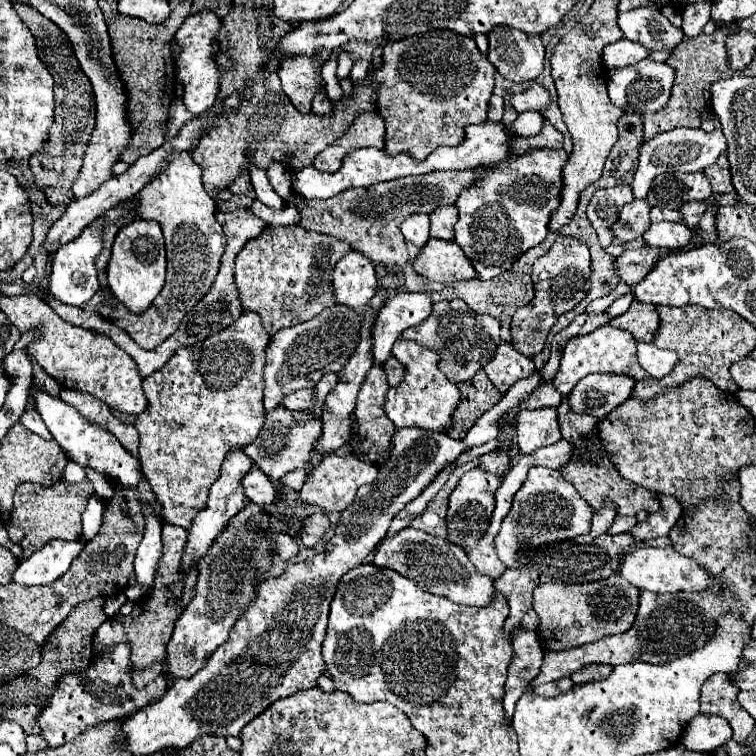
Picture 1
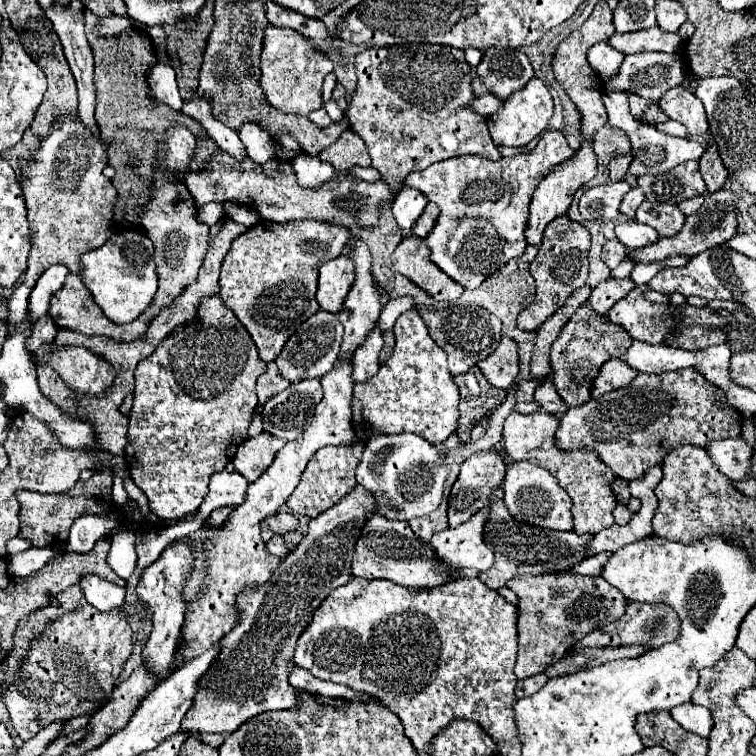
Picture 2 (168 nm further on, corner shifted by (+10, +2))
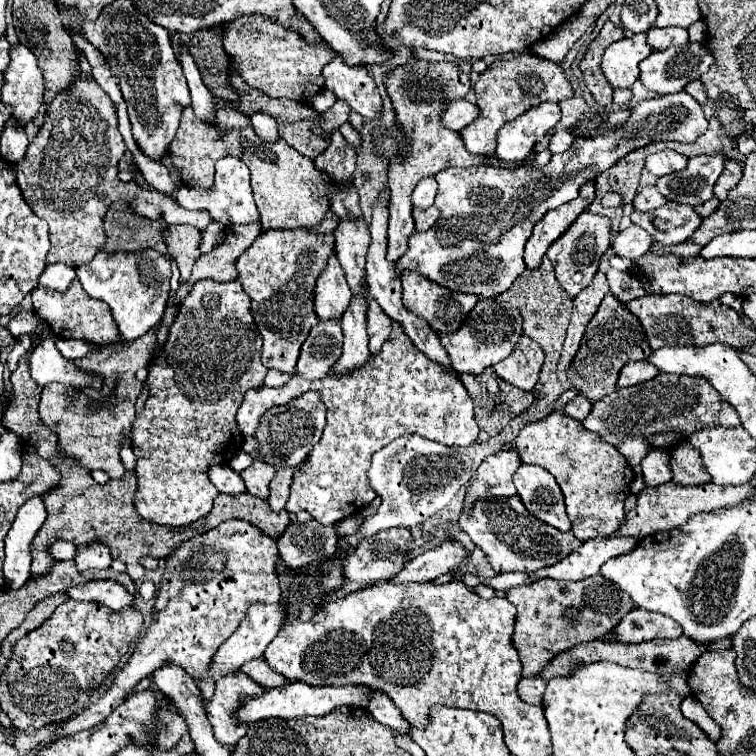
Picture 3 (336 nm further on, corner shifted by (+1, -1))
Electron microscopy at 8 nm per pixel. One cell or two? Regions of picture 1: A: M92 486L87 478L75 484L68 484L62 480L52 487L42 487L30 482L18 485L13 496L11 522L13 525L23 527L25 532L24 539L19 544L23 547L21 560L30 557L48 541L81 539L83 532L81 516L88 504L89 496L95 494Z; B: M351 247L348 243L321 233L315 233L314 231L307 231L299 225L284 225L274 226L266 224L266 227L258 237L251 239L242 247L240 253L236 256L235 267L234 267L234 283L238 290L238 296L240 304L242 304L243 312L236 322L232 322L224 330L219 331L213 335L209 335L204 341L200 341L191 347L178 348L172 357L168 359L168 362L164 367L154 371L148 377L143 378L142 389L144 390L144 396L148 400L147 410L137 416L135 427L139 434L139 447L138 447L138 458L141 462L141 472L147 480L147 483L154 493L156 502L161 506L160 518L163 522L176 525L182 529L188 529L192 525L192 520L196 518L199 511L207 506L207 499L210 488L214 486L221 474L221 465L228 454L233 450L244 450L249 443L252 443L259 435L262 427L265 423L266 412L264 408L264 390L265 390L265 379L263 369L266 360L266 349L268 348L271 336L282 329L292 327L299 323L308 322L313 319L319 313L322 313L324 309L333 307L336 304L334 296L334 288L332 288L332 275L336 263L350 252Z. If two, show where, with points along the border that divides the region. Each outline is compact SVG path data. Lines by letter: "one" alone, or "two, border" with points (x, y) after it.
A: one
B: two, border (243, 310), (252, 310), (257, 314), (261, 326), (269, 337)

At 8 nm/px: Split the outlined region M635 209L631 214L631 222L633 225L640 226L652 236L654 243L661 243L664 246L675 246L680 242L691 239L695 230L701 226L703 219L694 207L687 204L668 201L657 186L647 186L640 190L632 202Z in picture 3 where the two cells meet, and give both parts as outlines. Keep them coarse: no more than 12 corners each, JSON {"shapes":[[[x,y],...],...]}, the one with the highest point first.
{"shapes":[[[647,186],[635,195],[635,210],[649,212],[666,204],[657,186]],[[671,201],[634,210],[633,225],[654,243],[691,239],[703,219],[694,207]]]}

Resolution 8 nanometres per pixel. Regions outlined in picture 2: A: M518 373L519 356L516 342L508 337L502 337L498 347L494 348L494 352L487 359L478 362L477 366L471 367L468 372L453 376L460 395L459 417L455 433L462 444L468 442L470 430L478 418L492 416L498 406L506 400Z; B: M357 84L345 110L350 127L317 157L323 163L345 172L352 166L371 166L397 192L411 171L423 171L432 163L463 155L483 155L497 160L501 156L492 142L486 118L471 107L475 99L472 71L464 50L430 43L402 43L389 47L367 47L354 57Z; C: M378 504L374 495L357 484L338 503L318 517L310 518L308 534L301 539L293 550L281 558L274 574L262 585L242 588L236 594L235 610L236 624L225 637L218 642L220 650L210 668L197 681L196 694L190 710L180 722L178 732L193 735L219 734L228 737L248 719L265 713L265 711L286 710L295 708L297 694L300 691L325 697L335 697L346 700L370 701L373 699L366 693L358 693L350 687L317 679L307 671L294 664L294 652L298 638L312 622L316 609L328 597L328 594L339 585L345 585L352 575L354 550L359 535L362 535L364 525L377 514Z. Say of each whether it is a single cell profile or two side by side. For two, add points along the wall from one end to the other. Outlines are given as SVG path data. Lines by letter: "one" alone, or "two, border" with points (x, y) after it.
A: two, border (477, 365), (482, 375), (493, 386), (508, 391)
B: two, border (349, 129), (353, 130), (362, 139), (369, 154), (371, 165)
C: two, border (297, 666), (289, 674), (288, 681), (299, 691)

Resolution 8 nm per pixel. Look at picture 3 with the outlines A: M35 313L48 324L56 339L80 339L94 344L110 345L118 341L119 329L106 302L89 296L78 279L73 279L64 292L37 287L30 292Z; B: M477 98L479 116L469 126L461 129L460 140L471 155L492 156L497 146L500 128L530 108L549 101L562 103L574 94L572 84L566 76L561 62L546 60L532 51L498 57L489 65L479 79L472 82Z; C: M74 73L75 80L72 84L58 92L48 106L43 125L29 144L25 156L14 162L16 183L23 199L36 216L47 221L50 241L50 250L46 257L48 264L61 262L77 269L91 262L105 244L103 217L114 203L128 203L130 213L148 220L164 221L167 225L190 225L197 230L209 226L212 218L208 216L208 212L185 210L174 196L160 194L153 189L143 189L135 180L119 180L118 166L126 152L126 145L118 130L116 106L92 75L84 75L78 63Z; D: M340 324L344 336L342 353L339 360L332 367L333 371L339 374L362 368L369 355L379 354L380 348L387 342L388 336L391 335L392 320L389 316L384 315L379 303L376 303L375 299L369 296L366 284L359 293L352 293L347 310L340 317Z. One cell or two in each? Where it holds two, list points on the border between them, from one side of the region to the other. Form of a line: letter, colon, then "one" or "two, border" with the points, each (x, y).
A: one
B: one
C: one
D: two, border (369, 296), (366, 299), (365, 331), (370, 354)

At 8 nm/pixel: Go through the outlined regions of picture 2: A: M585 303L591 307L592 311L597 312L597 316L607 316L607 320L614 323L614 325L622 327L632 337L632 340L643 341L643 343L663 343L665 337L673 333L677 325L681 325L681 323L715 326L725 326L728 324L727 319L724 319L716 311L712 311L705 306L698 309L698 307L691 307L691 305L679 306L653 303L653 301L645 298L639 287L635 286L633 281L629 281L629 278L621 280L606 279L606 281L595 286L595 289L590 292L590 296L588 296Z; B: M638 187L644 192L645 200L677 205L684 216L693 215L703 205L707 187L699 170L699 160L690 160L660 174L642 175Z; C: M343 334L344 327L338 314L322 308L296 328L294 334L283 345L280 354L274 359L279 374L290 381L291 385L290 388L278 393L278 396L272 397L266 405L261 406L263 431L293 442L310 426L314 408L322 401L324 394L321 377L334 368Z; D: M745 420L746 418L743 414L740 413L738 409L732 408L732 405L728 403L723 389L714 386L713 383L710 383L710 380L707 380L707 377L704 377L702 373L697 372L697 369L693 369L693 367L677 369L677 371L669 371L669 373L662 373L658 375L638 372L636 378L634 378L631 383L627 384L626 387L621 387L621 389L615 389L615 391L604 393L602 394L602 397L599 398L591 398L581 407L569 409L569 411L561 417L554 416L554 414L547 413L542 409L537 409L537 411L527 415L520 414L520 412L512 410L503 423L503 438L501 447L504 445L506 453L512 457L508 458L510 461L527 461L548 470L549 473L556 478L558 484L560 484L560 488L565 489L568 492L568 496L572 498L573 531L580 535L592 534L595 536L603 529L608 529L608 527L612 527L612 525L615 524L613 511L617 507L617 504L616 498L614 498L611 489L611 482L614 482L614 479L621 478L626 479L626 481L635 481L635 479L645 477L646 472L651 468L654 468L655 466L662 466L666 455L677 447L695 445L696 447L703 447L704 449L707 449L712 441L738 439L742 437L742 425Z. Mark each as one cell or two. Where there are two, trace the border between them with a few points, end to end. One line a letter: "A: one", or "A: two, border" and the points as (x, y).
A: two, border (635, 286), (620, 298), (608, 310), (606, 315)
B: two, border (703, 196), (698, 194), (684, 198), (676, 204)
C: two, border (320, 378), (314, 377), (291, 383)
D: two, border (560, 417), (554, 434), (554, 444), (562, 452), (591, 450), (612, 471), (616, 478)

